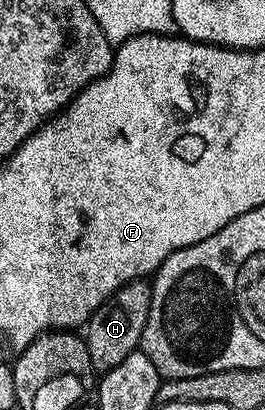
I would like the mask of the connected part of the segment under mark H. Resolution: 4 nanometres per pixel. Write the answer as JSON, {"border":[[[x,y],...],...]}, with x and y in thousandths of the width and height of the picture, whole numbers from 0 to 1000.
{"border":[[[558,685],[483,688],[449,702],[336,773],[313,798],[328,868],[343,873],[355,905],[392,907],[434,898],[532,841],[540,790],[555,790],[555,761],[570,741],[570,698]]]}

